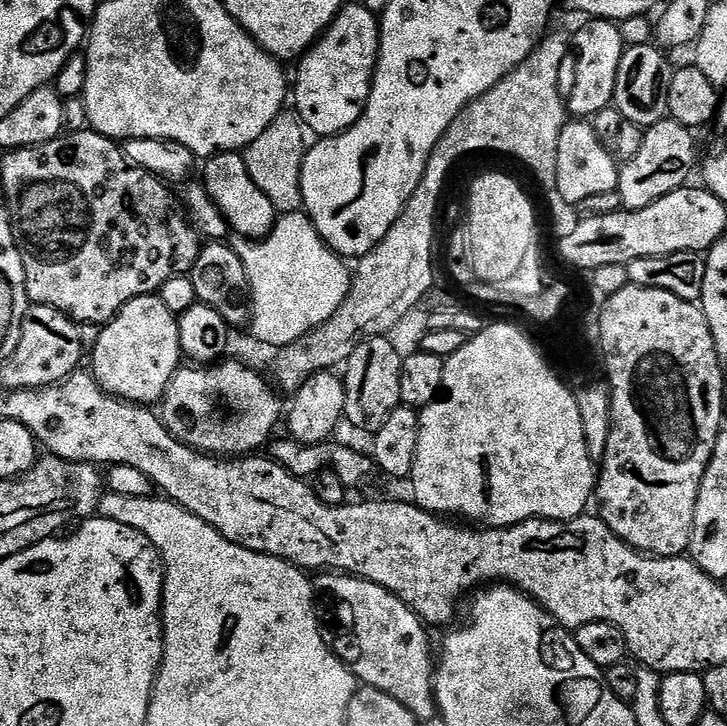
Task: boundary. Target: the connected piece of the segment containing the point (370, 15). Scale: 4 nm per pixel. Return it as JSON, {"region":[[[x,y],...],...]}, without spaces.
{"region":[[[348,2],[319,40],[299,57],[295,65],[294,112],[309,133],[317,132],[315,135],[320,138],[336,136],[358,122],[372,92],[379,35],[377,13],[366,10],[359,2]]]}

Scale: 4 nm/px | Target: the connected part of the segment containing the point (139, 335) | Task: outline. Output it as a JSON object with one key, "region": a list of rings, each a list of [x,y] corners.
{"region":[[[159,295],[139,296],[126,302],[126,306],[122,306],[114,319],[103,325],[99,332],[96,349],[90,352],[90,371],[100,389],[131,404],[159,405],[173,374],[182,364],[177,313],[166,310]]]}

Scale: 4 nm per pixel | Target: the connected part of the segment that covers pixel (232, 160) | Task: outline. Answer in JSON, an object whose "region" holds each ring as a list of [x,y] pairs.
{"region":[[[221,152],[209,157],[203,164],[202,183],[208,196],[220,208],[229,229],[236,235],[248,239],[263,239],[272,231],[278,218],[277,211],[266,194],[251,180],[246,170],[243,155],[237,152]]]}

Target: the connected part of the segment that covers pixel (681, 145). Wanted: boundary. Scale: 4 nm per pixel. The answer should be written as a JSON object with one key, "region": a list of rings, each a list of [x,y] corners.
{"region":[[[665,118],[658,121],[654,126],[646,129],[642,138],[642,150],[638,150],[635,158],[630,158],[621,167],[620,170],[620,187],[618,189],[618,197],[625,209],[645,208],[654,202],[658,202],[658,198],[662,198],[666,194],[670,194],[674,190],[685,187],[689,183],[688,180],[692,176],[692,171],[697,171],[698,160],[696,164],[696,140],[693,129],[682,126],[677,120]]]}

